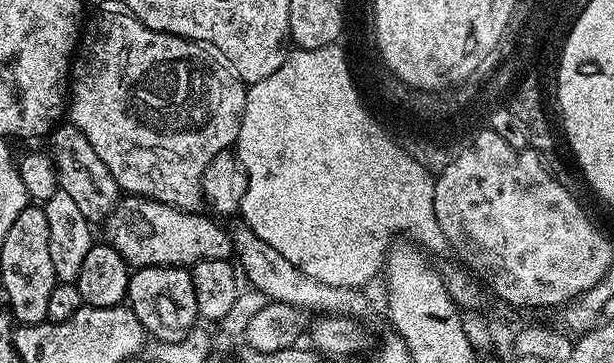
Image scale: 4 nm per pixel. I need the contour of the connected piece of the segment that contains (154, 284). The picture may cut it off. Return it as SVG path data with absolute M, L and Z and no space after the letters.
M138 267L130 274L127 306L154 340L175 342L198 326L193 276L185 267Z

